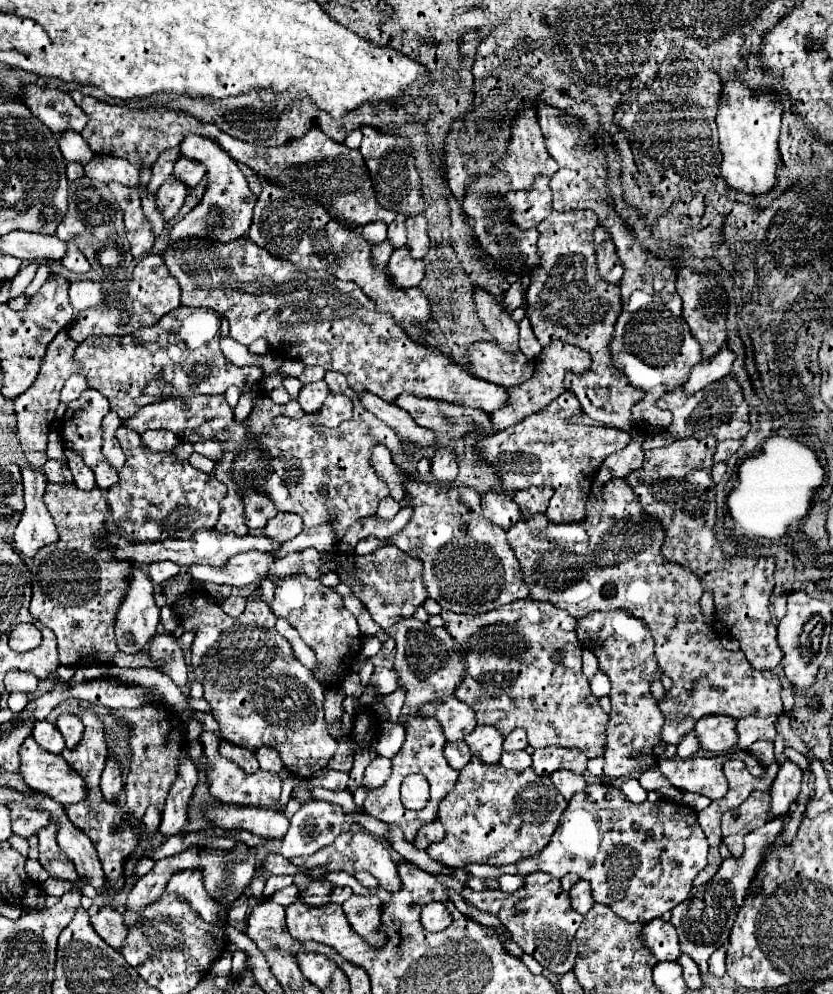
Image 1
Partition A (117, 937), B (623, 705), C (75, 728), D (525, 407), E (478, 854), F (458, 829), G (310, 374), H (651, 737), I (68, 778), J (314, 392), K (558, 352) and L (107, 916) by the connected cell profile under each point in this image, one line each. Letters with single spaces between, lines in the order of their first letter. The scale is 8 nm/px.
A L
B H
C
D K
E F
G
I
J

